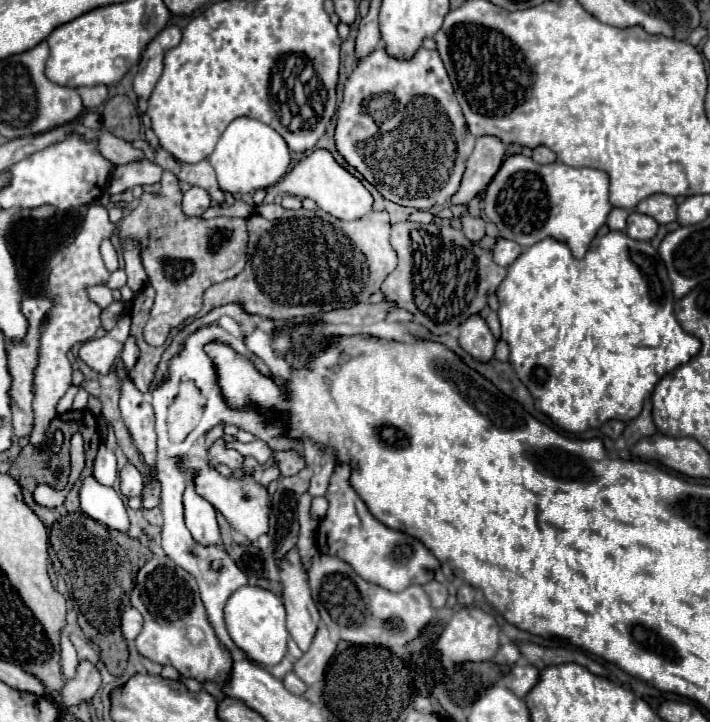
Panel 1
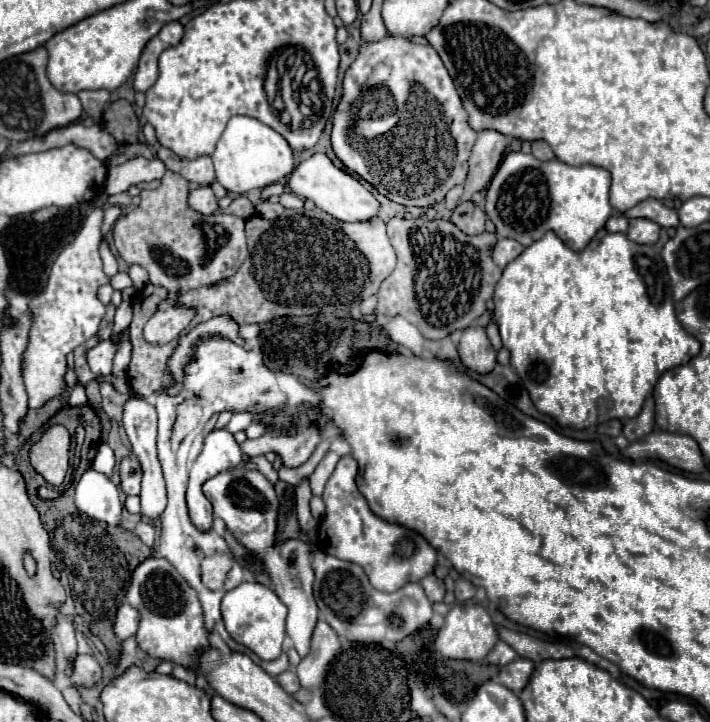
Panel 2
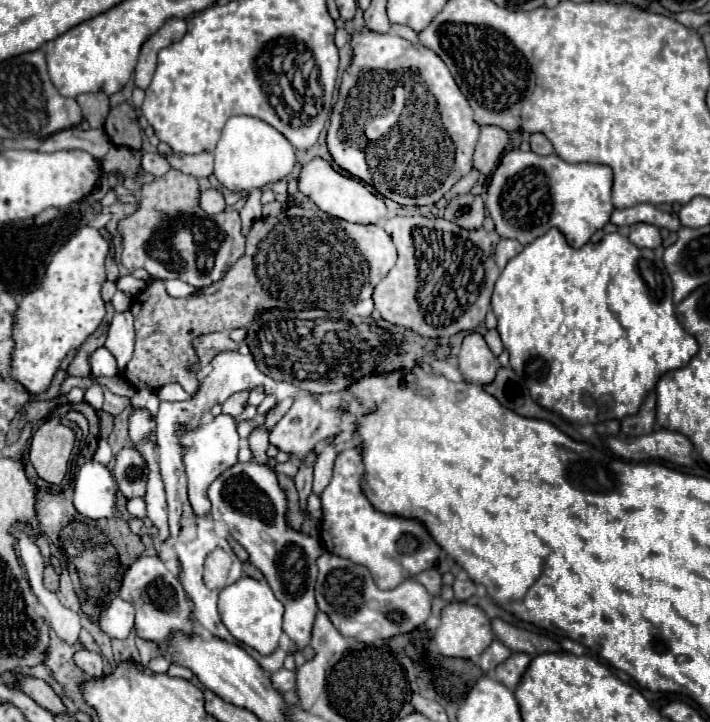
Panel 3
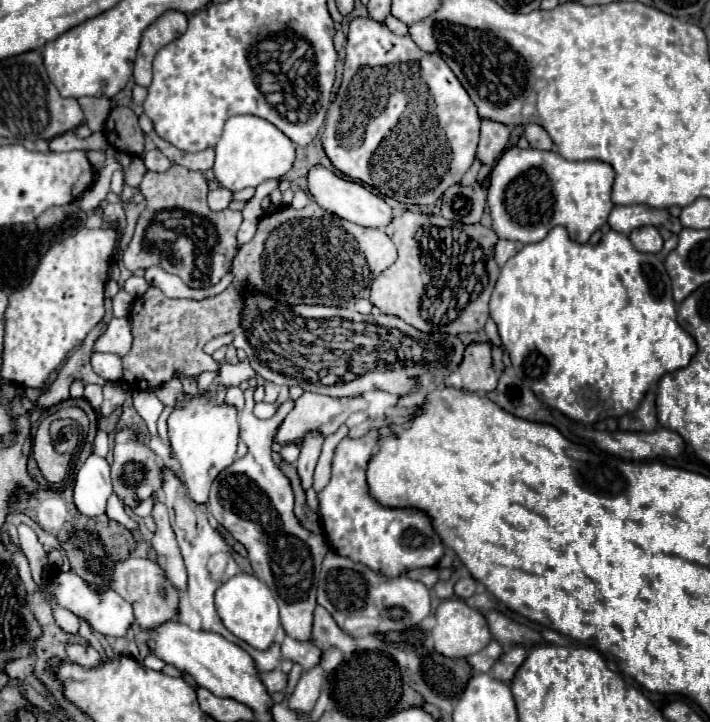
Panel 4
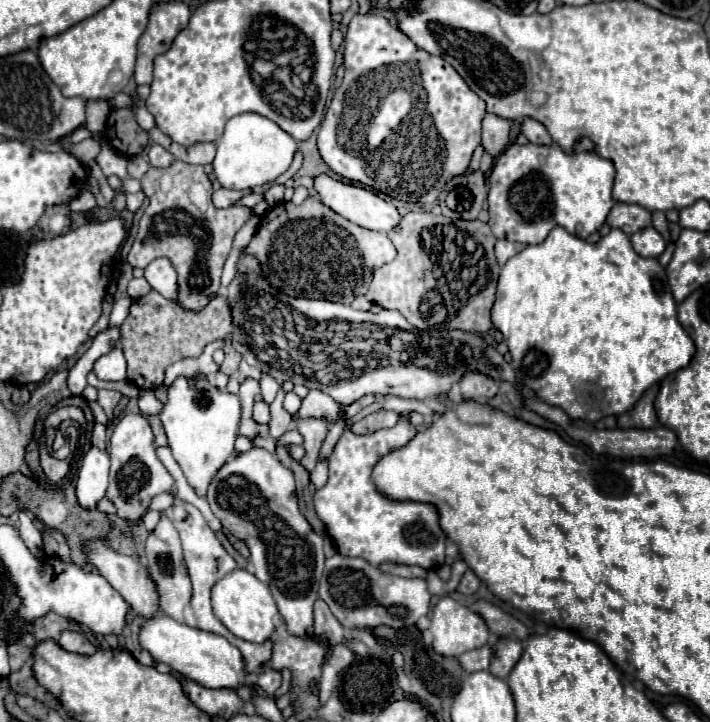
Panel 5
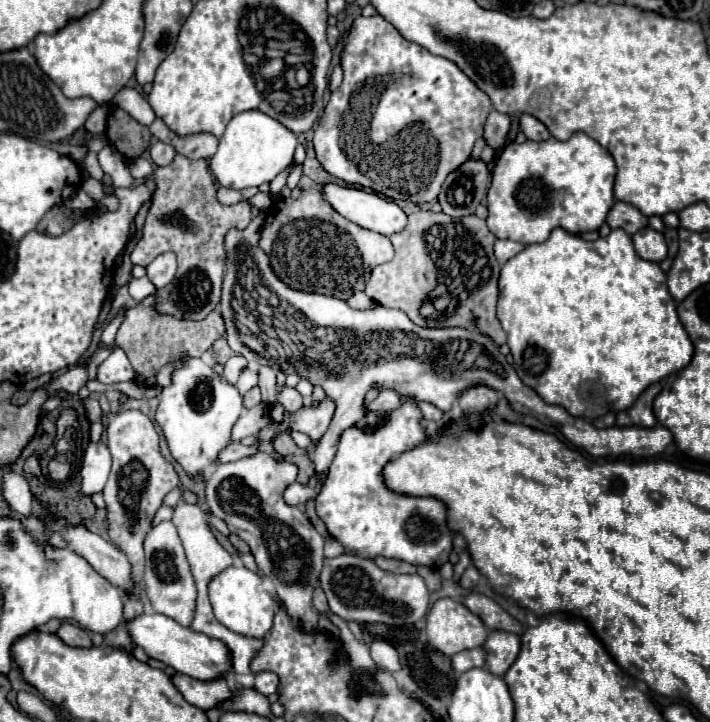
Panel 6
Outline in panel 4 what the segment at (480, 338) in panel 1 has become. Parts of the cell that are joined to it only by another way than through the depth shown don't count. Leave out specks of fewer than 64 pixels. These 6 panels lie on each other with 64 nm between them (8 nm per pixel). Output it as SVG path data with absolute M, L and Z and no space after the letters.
M474 342L468 346L464 362L460 364L460 376L462 376L462 388L468 392L486 394L496 388L500 374L492 368L488 344Z

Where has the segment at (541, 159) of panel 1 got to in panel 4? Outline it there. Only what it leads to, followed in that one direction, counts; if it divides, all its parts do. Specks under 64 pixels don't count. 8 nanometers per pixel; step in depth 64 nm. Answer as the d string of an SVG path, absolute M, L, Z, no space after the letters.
M526 124L524 136L532 148L540 148L540 150L552 150L554 148L552 138L548 136L548 132L540 124Z

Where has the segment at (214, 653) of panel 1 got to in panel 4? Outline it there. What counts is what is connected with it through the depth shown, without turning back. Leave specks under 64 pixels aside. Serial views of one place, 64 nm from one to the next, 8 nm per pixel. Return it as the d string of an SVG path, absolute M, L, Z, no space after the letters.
M130 556L126 560L110 564L108 566L108 576L110 576L112 588L126 602L132 604L136 622L144 630L152 630L152 628L156 628L156 624L164 624L164 620L172 620L178 614L180 596L178 596L176 588L172 588L172 584L168 584L168 580L164 580L164 572L160 572L160 566L154 560L132 558Z

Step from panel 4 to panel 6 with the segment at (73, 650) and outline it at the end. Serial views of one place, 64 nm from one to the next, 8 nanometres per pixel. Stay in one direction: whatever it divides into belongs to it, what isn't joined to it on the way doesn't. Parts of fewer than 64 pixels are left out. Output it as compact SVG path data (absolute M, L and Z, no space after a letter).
M62 624L56 634L68 646L74 646L74 648L90 648L92 646L92 640L90 640L88 632L78 628L78 626L74 626L74 624Z

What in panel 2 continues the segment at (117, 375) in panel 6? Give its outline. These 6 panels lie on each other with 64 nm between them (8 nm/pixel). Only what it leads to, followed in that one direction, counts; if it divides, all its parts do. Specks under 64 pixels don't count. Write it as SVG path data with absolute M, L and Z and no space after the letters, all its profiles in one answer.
M112 340L98 342L92 350L88 350L88 364L96 376L112 374L112 358L116 354L116 346Z

